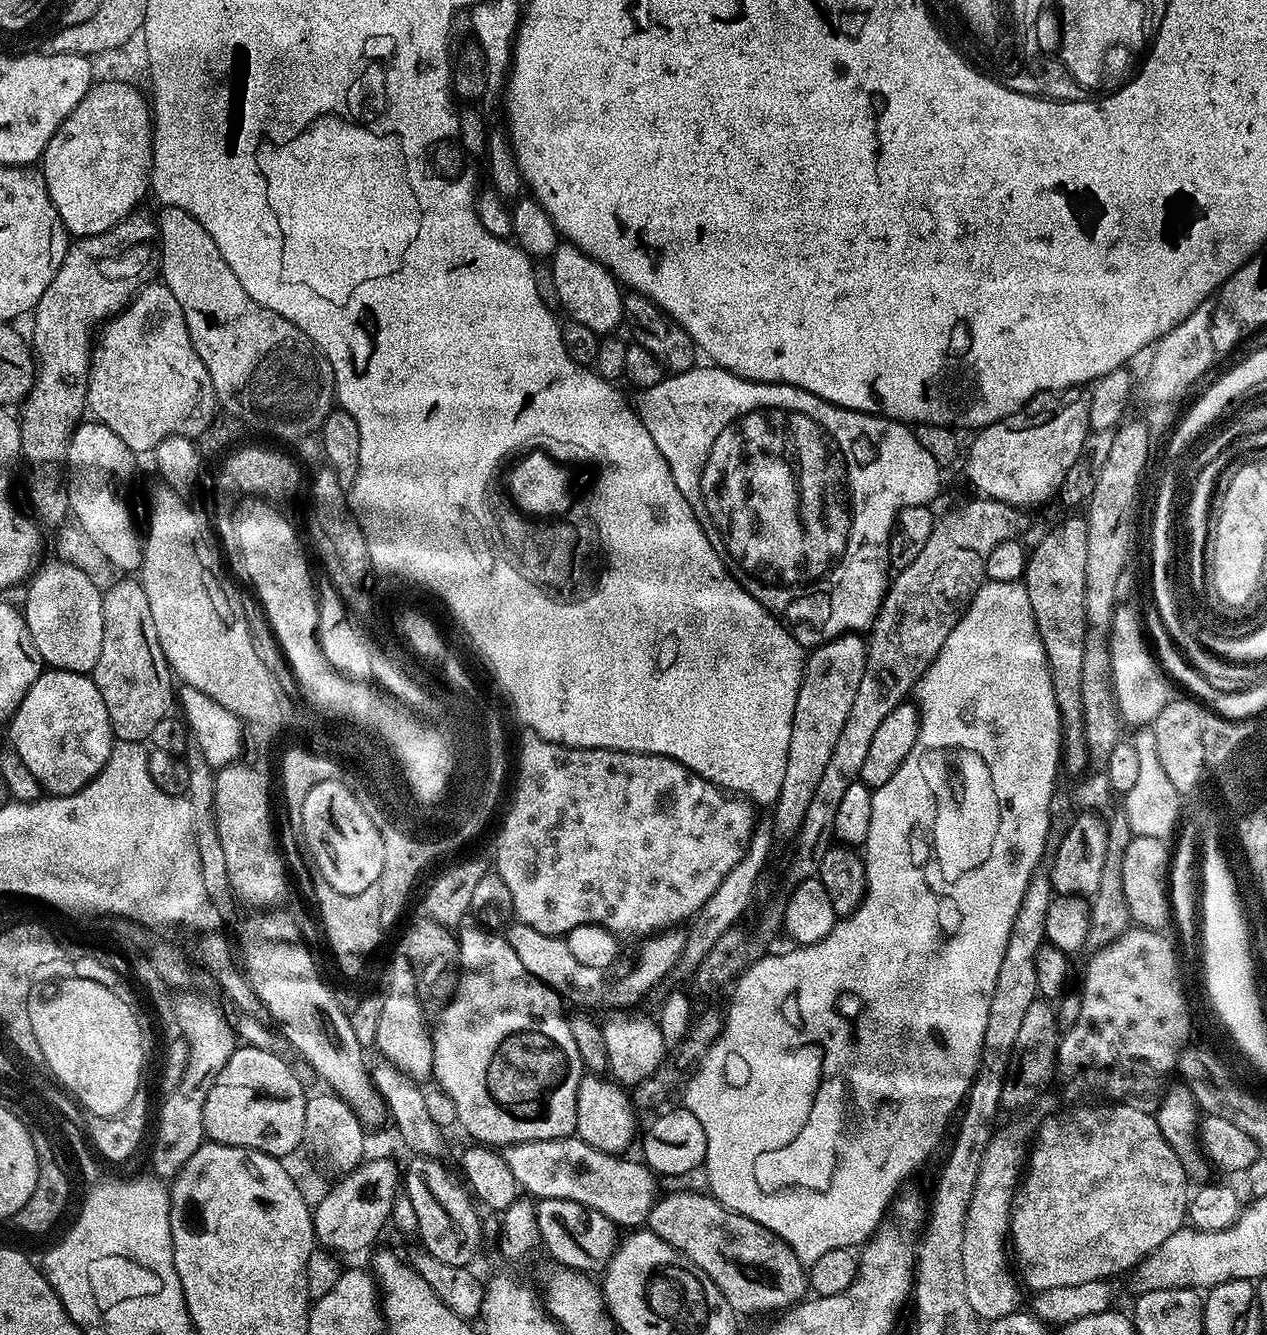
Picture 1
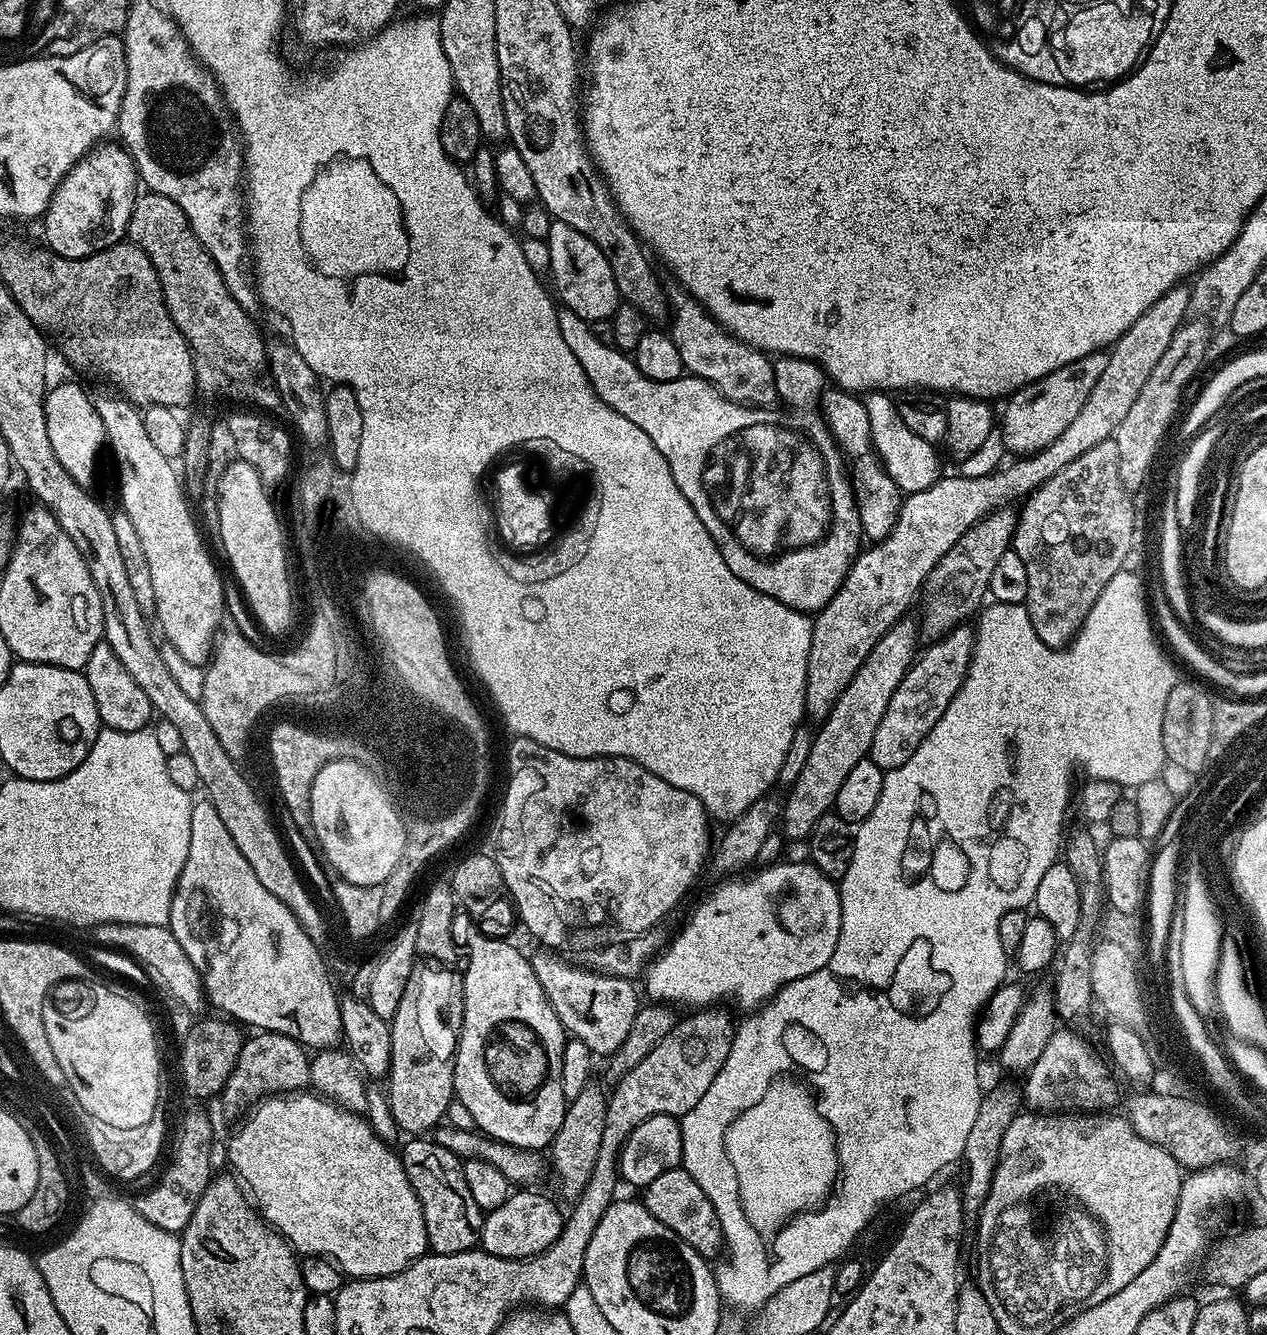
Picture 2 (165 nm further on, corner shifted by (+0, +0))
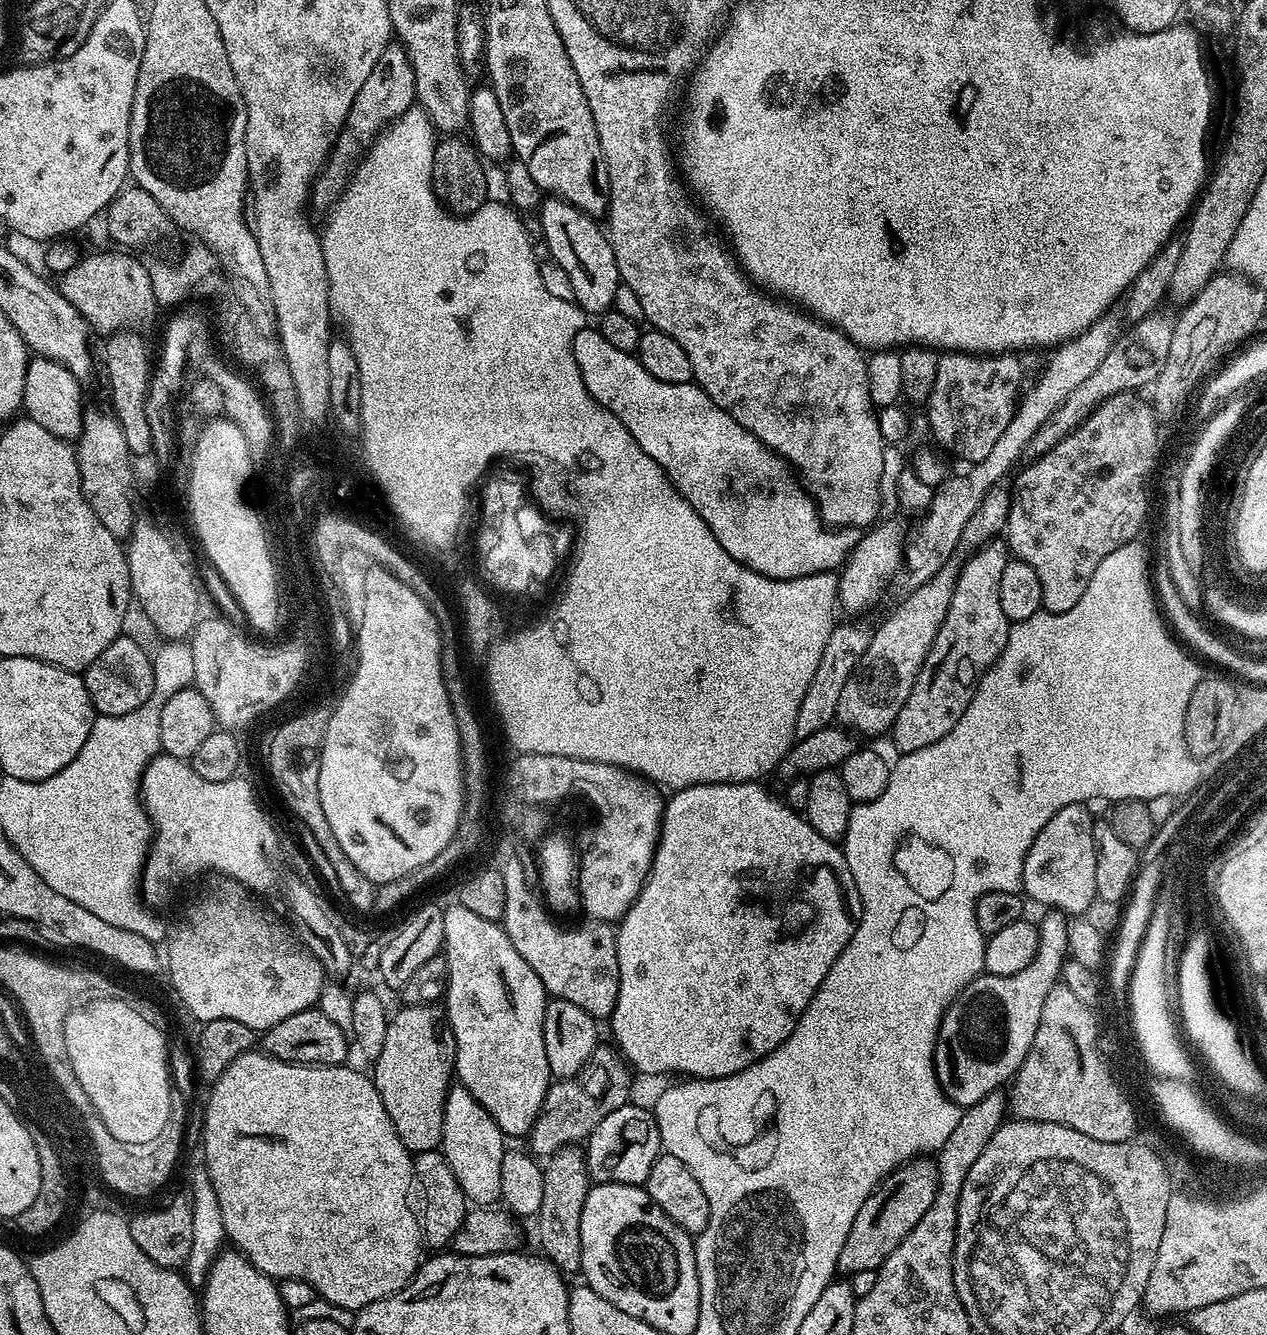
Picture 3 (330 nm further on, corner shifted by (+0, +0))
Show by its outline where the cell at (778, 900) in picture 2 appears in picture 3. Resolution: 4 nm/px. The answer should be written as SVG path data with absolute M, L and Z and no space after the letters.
M754 780L737 784L699 784L675 789L667 797L660 824L660 843L656 845L648 881L614 932L618 954L618 1002L610 1017L612 1036L620 1055L637 1073L664 1076L667 1072L685 1072L683 1075L688 1078L713 1080L738 1074L757 1064L792 1037L800 1016L810 1006L814 994L860 925L864 903L860 900L858 886L854 886L854 874L850 874L843 847L837 841L822 838L822 834L810 826L807 816L781 797L780 801L774 793L767 792L764 786Z

